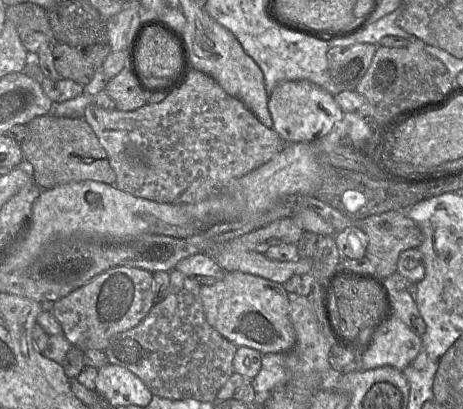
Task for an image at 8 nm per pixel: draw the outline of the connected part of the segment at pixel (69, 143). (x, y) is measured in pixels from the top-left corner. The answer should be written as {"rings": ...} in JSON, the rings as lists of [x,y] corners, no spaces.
{"rings":[[[39,116],[27,123],[27,135],[20,143],[24,160],[33,167],[33,179],[41,190],[94,180],[115,185],[116,174],[98,137],[83,117]]]}

